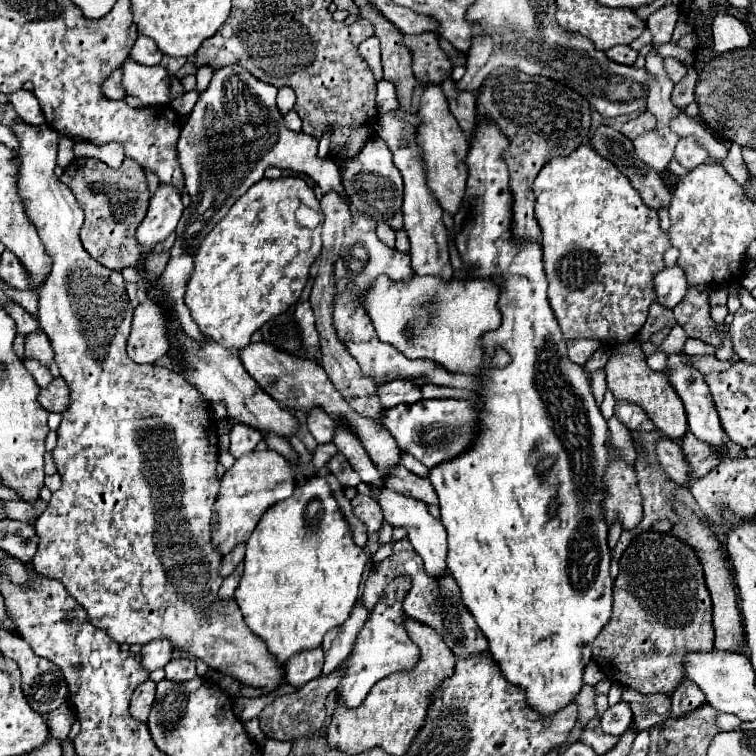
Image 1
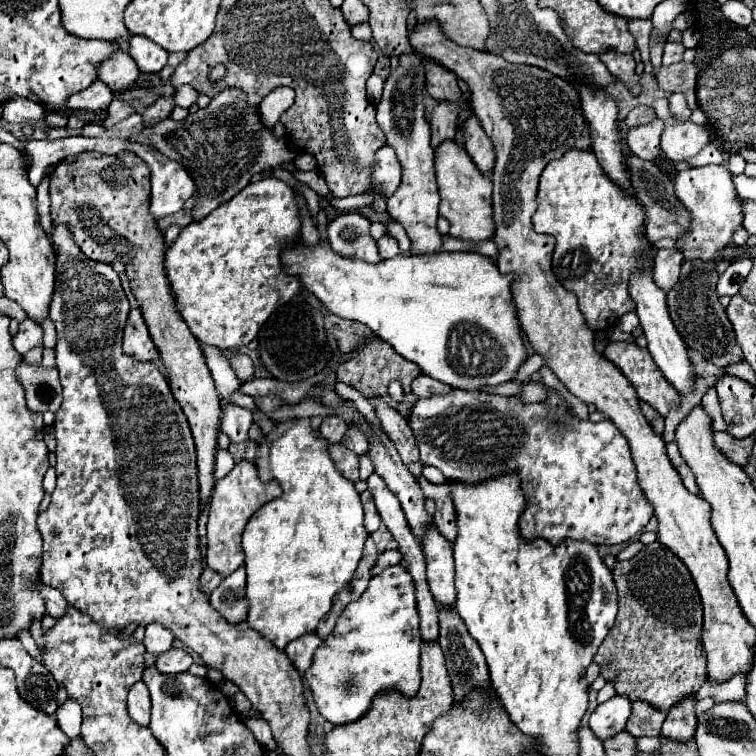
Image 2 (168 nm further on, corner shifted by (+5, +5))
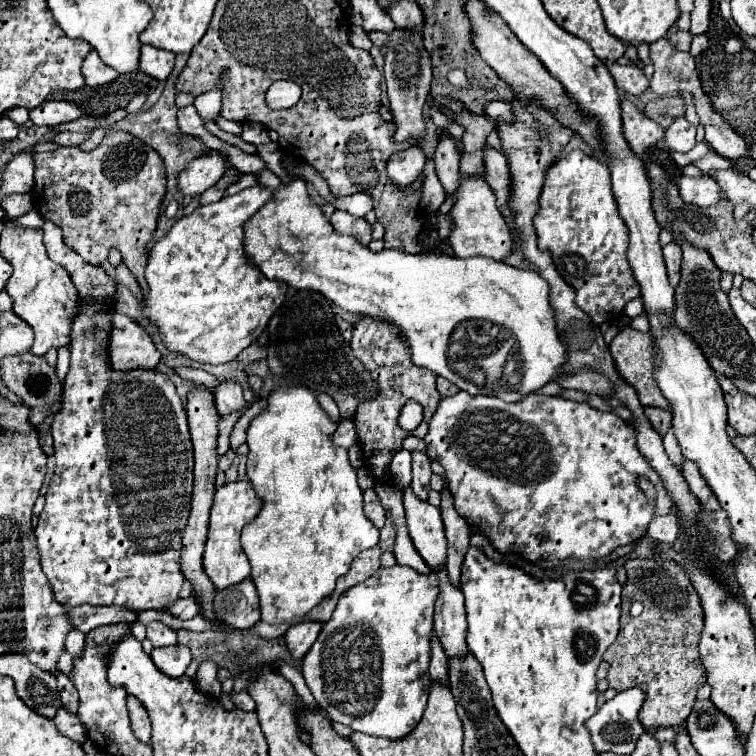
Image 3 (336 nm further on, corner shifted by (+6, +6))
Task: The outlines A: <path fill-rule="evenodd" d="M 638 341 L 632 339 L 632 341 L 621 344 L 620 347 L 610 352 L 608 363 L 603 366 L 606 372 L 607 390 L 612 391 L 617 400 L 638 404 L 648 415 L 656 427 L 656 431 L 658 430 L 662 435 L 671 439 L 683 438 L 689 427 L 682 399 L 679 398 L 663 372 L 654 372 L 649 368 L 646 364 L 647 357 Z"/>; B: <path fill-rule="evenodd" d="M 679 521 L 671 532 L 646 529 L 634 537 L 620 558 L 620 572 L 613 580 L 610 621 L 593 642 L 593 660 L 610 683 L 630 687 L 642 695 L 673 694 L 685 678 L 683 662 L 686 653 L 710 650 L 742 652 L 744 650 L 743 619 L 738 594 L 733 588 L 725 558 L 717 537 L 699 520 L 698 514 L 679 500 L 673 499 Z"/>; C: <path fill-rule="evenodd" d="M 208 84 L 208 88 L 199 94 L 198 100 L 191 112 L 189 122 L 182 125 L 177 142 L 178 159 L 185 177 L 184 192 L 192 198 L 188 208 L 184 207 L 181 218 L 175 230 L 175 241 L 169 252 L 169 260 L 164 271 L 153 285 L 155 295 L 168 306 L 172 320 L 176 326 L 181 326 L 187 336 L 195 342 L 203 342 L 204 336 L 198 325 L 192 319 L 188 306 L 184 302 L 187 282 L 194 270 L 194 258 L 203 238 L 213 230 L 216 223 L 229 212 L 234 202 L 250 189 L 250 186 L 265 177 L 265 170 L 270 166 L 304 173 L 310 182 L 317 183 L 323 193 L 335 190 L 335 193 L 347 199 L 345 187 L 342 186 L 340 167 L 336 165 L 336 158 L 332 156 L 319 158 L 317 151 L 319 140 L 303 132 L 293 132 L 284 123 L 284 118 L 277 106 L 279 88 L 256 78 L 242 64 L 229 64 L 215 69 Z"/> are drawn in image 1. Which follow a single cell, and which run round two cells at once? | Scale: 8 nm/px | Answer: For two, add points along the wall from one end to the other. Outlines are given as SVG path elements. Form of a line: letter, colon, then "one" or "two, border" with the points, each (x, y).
A: one
B: two, border (670, 533), (685, 541), (695, 552), (701, 564), (705, 584), (711, 597), (714, 648)
C: one

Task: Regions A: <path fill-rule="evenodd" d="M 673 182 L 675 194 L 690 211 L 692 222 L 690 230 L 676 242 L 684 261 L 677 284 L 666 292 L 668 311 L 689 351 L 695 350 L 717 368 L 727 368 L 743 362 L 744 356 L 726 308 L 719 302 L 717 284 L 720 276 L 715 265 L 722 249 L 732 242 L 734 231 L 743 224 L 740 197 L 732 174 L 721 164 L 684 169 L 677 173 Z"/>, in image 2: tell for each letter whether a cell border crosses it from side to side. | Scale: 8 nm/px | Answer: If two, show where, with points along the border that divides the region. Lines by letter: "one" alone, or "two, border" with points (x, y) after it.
A: two, border (684, 259), (700, 259), (715, 260)

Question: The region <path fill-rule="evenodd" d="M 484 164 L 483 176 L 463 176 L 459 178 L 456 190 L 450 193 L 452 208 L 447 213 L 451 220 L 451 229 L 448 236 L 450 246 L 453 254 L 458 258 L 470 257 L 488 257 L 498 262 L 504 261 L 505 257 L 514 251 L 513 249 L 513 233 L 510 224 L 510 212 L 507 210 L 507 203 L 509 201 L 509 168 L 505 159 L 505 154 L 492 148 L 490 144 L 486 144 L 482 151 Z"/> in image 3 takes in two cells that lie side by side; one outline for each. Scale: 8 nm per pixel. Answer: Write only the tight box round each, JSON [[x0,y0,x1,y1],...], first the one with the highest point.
[[482,144,510,222],[447,175,514,261]]

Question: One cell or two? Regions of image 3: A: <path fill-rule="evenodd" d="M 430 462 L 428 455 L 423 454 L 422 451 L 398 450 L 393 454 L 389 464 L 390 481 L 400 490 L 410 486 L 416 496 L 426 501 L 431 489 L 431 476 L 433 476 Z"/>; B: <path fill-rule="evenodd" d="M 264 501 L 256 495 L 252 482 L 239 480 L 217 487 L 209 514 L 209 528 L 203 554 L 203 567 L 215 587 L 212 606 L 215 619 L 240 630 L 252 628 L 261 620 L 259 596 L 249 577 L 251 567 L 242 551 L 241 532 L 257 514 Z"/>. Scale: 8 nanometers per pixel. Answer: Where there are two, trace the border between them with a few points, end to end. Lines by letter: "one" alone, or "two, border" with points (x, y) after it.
A: two, border (410, 452), (411, 469), (409, 485)
B: two, border (248, 577), (228, 587), (215, 589)

